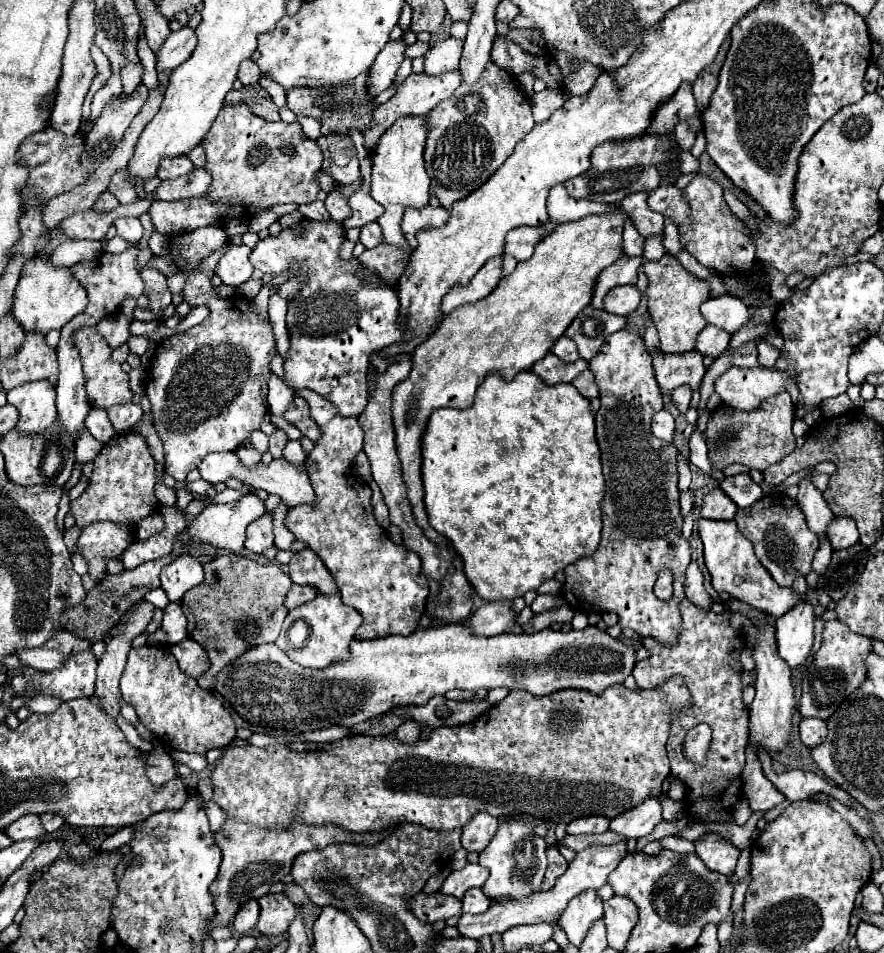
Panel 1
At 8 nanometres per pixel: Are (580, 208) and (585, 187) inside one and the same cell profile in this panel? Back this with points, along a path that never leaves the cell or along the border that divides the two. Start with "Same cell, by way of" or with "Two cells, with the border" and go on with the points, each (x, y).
Two cells, with the border (564, 184), (568, 195), (574, 199), (589, 199), (601, 204), (609, 203), (618, 206)

